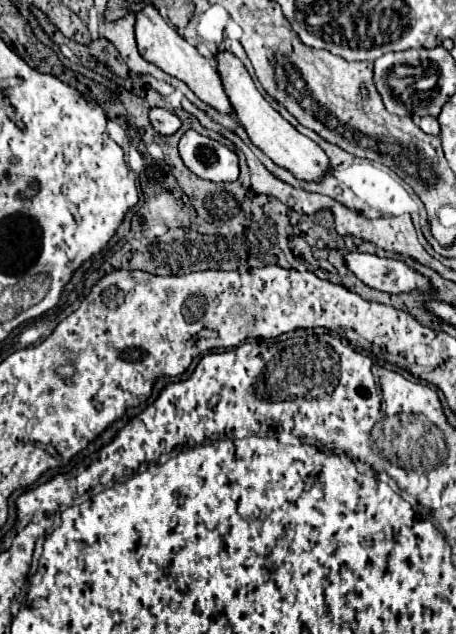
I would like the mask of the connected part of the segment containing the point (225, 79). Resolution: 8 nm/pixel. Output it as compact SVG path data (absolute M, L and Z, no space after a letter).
M219 51L219 53L215 53L213 59L217 63L217 73L219 73L223 89L231 101L231 107L233 107L239 123L245 127L249 139L265 155L269 155L279 167L289 169L295 177L307 179L307 181L317 181L317 177L321 177L321 173L325 173L325 169L329 169L329 159L325 157L325 153L321 153L321 149L309 137L301 135L287 119L283 119L279 115L279 111L275 111L265 101L265 97L257 91L251 75L247 73L247 69L239 57L235 57L231 51Z

